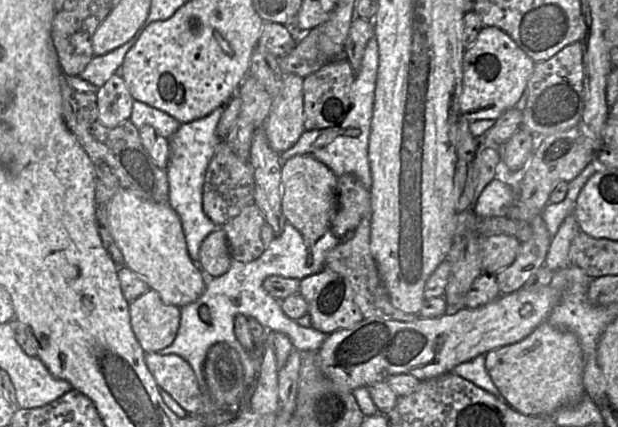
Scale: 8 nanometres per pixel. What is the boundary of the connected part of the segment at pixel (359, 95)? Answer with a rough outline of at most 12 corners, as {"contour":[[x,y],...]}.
{"contour":[[376,36],[337,126],[305,130],[282,164],[309,154],[370,189],[368,157],[379,67]]}

